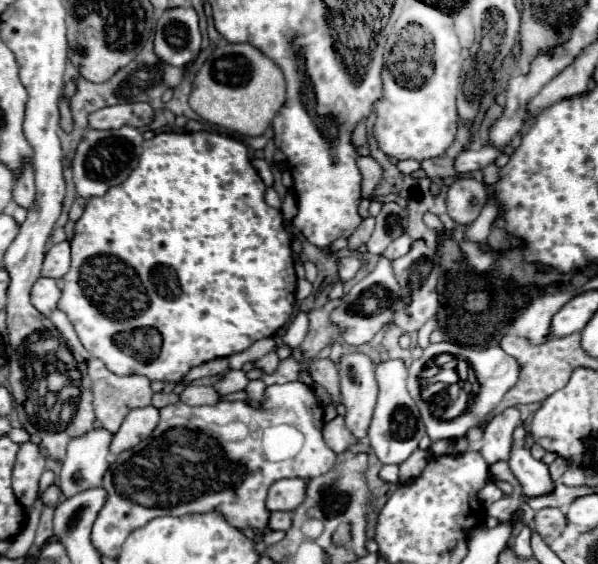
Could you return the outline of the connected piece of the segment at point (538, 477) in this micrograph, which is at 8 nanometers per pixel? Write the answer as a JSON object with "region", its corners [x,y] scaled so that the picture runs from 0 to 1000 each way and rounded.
{"region":[[[865,755],[858,766],[858,798],[855,798],[855,819],[851,830],[868,851],[875,865],[875,879],[898,883],[908,876],[921,876],[928,869],[928,855],[918,840],[918,826],[905,816],[895,816],[888,801],[878,794],[878,762]]]}

